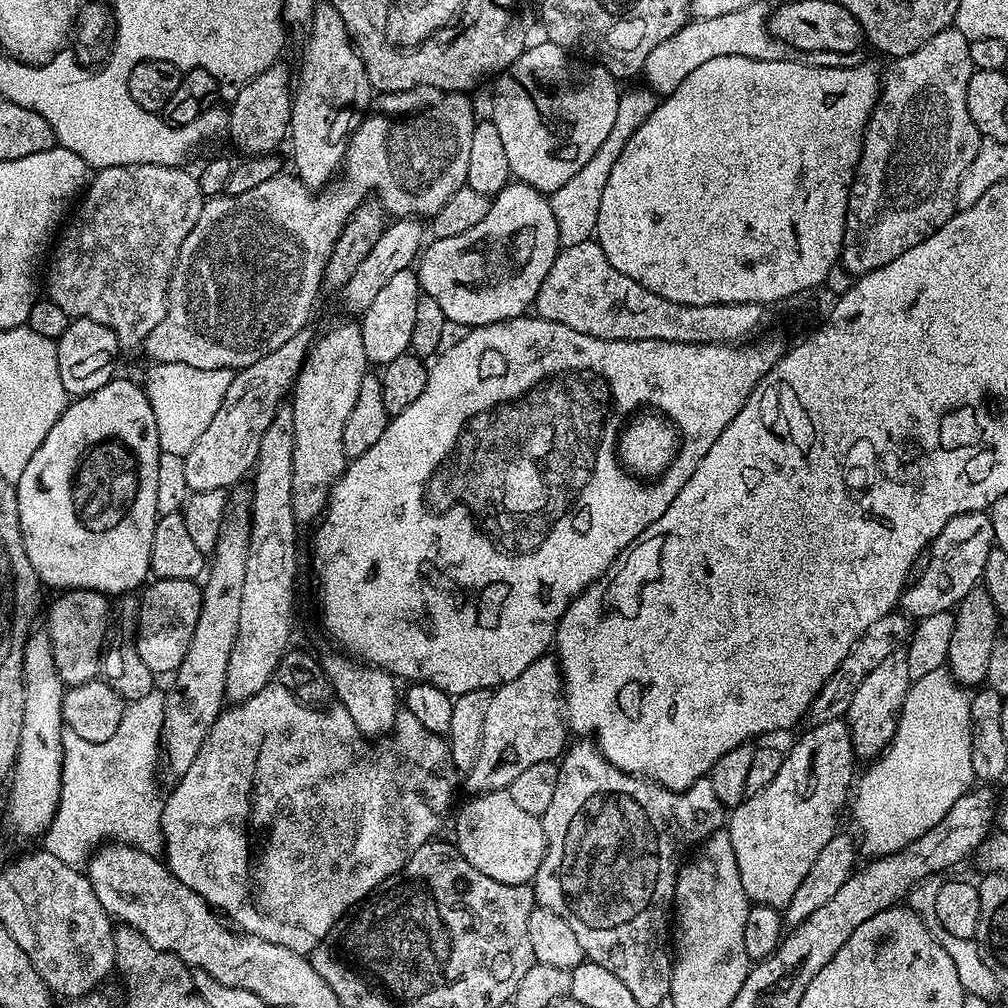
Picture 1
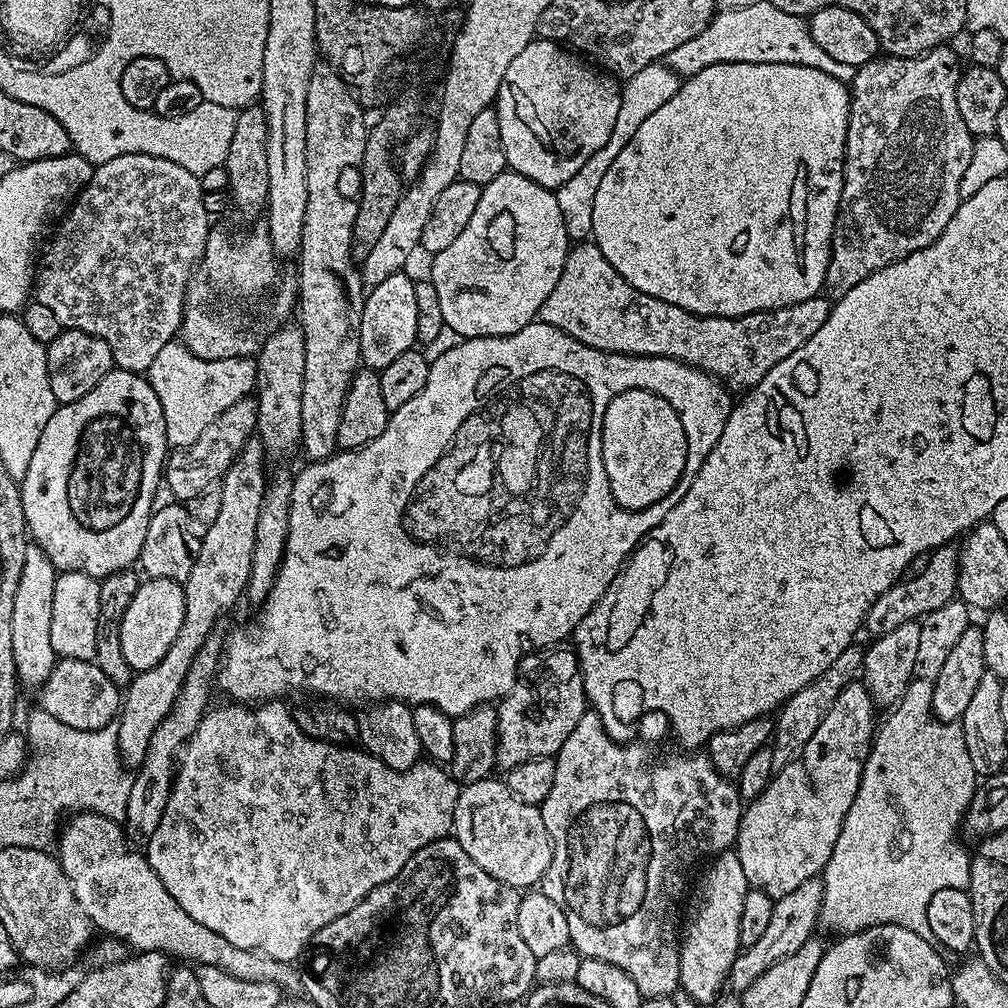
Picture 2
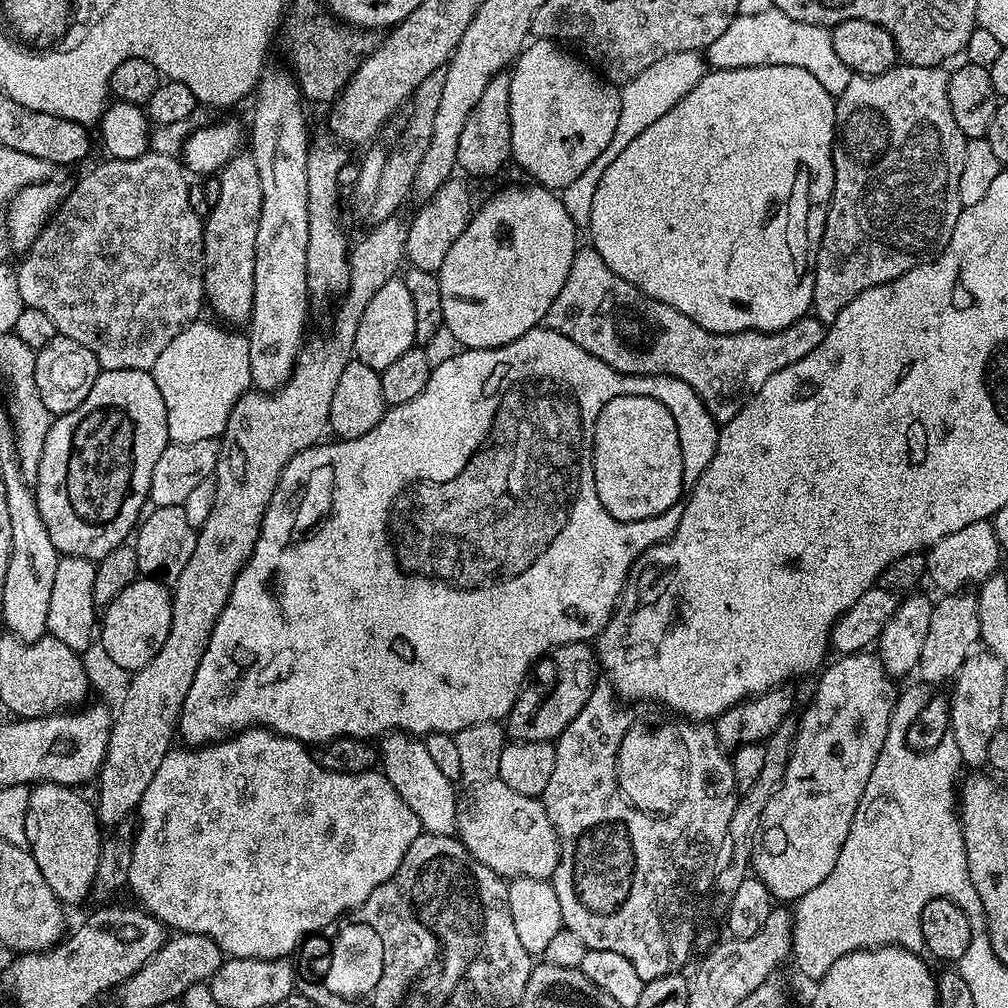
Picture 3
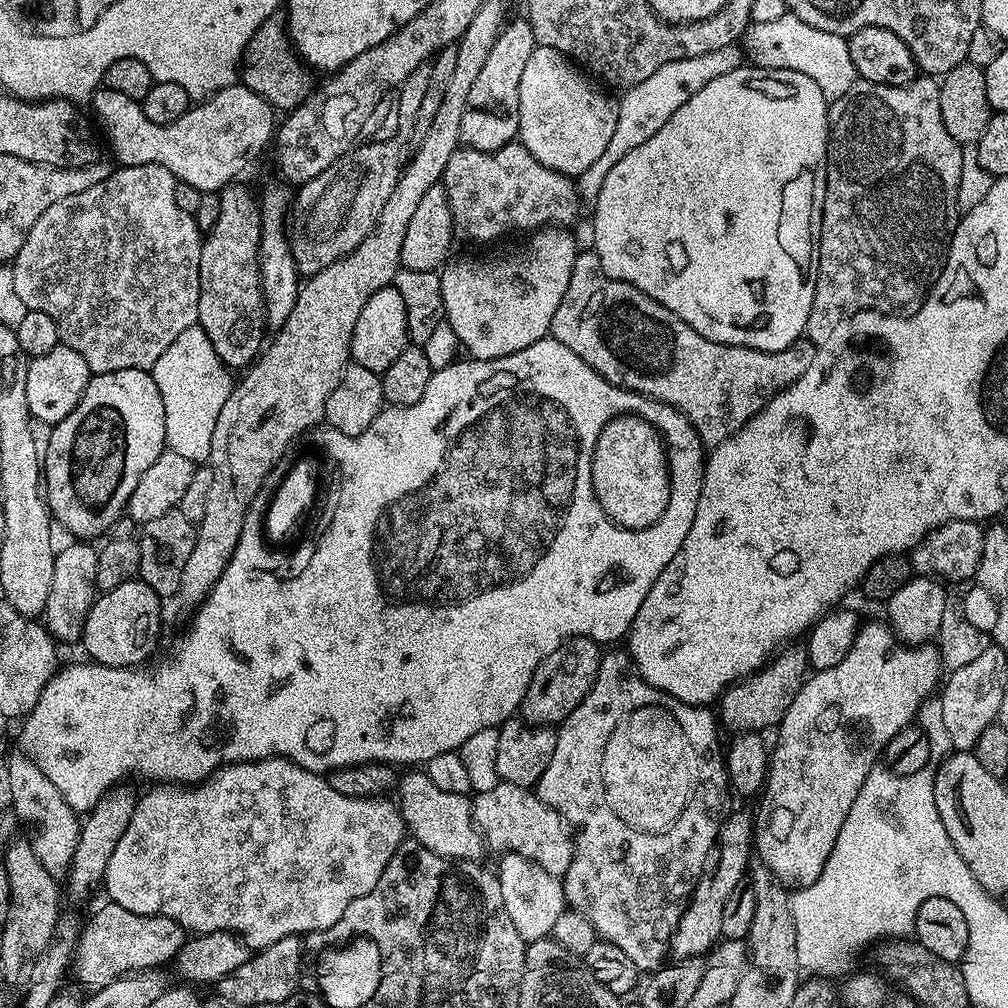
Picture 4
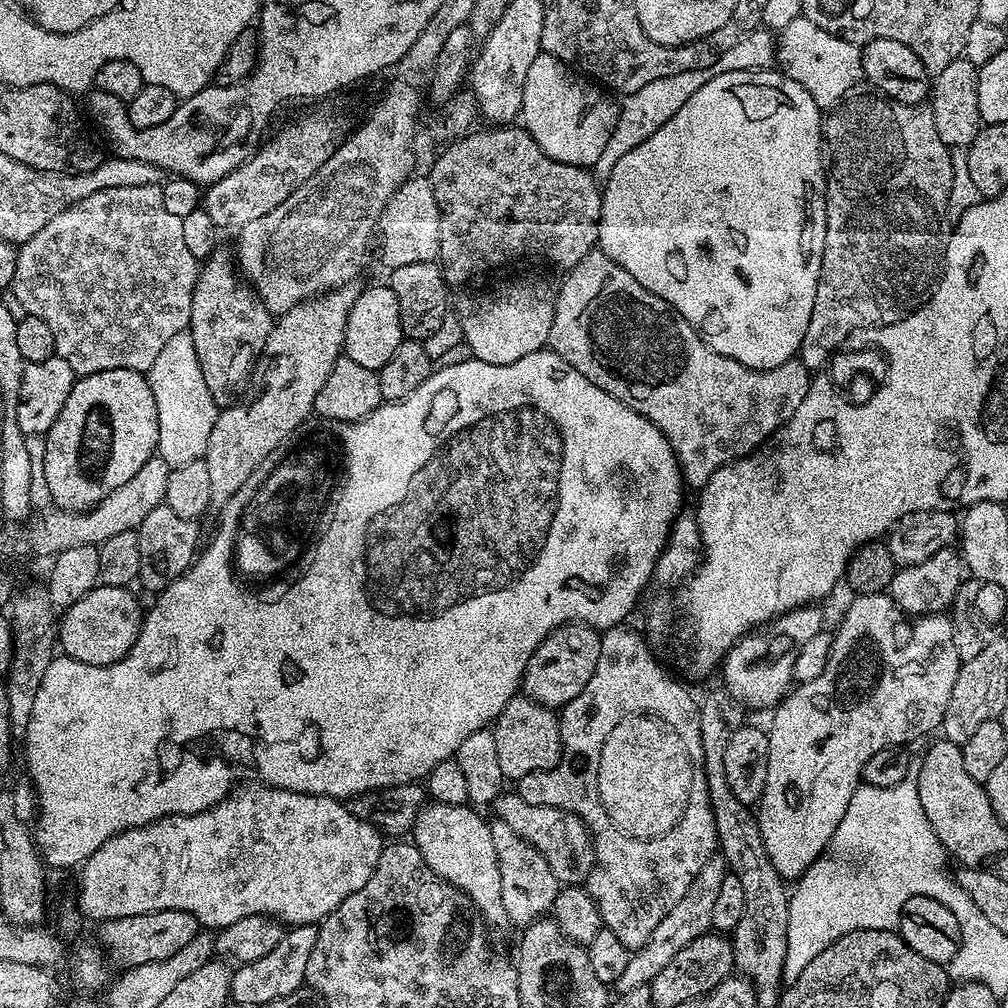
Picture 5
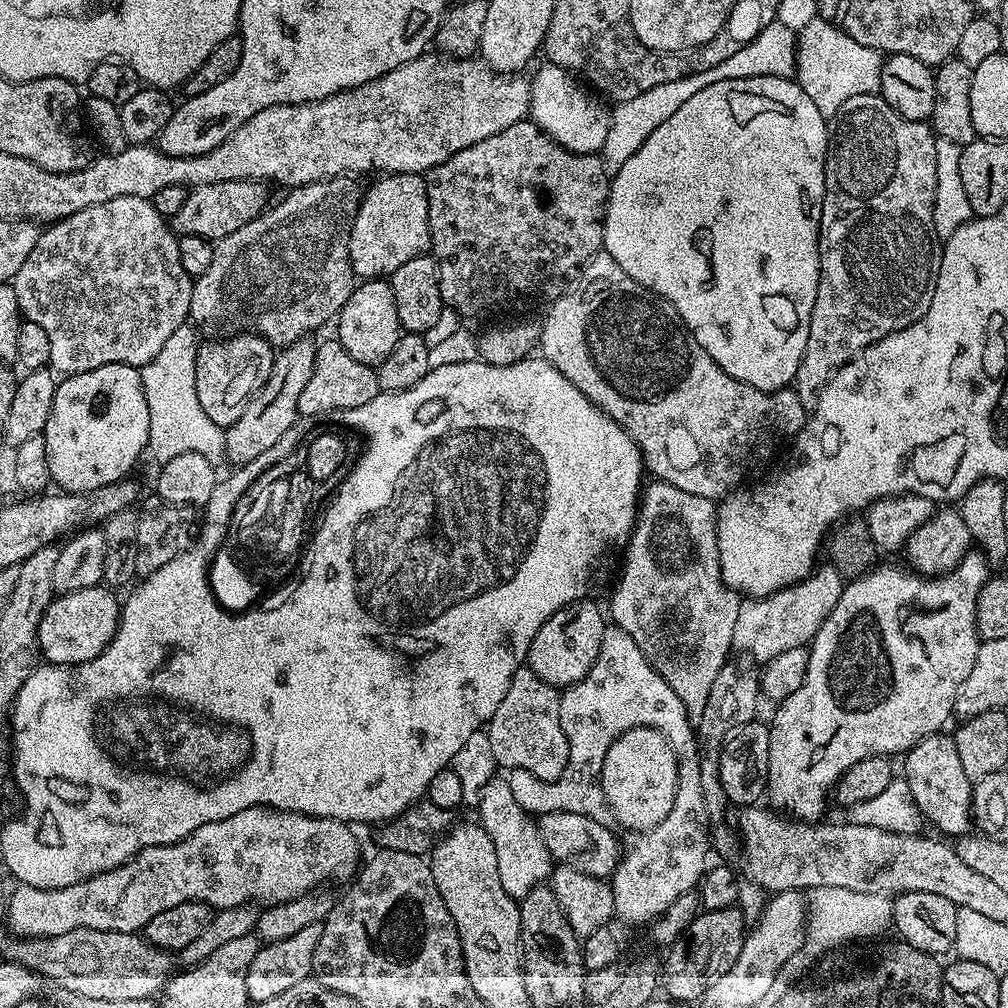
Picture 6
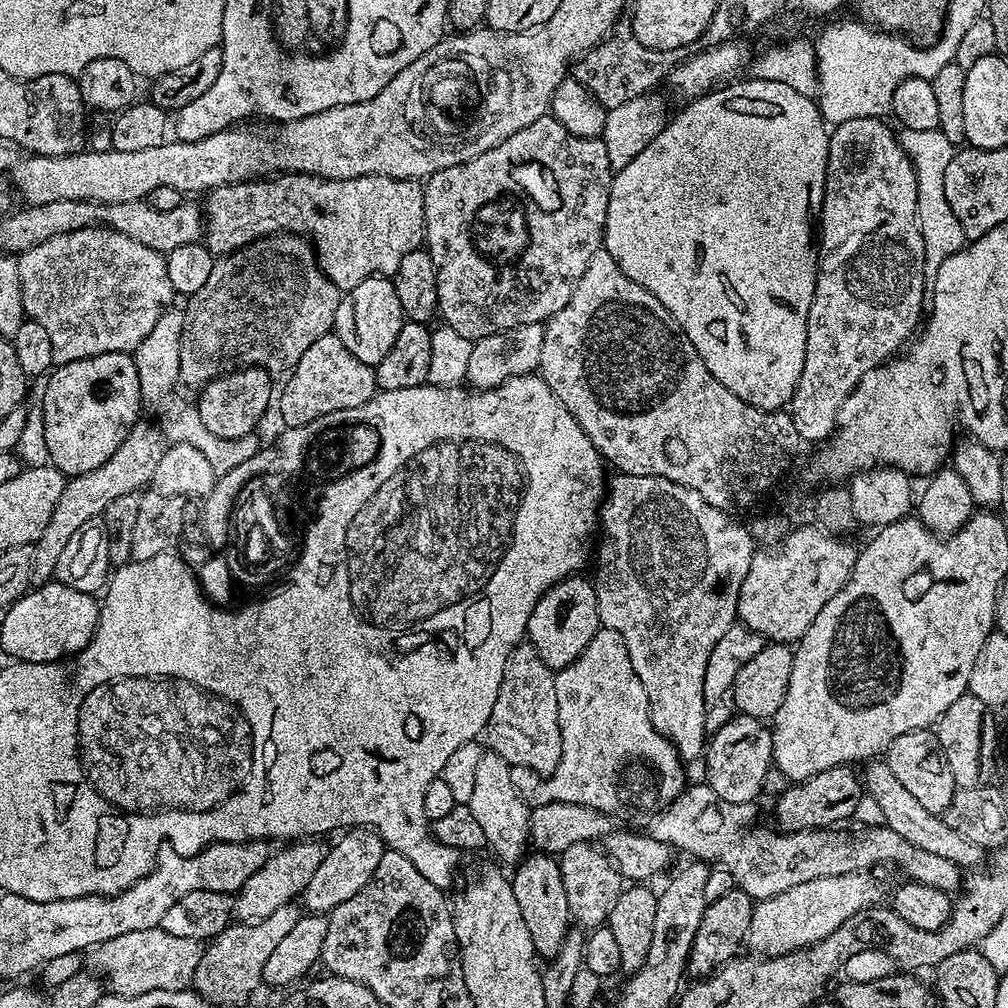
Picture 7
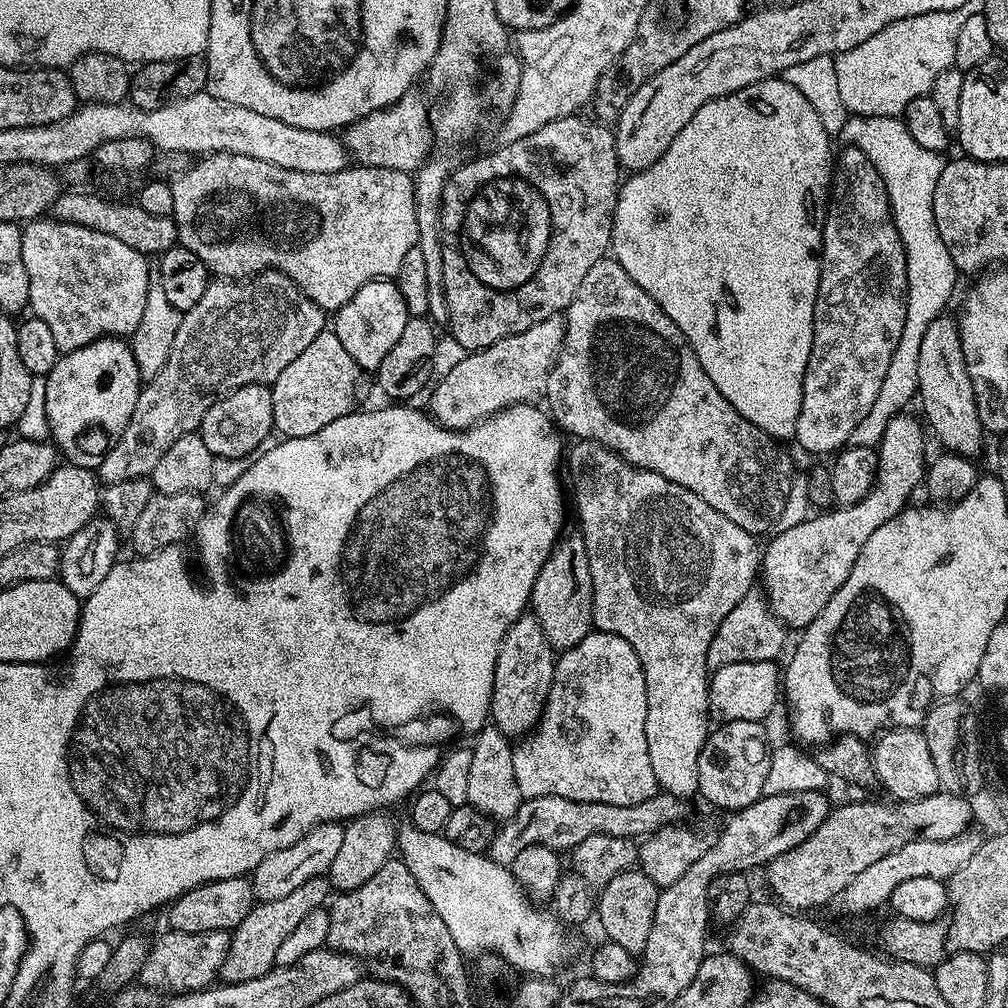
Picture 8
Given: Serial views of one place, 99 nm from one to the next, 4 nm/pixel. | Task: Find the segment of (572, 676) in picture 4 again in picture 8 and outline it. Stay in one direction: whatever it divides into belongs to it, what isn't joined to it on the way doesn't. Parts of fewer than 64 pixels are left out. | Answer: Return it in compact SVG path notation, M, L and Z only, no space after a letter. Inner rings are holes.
M578 534L565 535L552 549L552 555L542 566L542 570L532 587L530 608L538 618L552 649L573 648L587 641L589 632L593 631L594 628L592 622L592 587L590 586L588 555L584 549L584 542L578 542Z

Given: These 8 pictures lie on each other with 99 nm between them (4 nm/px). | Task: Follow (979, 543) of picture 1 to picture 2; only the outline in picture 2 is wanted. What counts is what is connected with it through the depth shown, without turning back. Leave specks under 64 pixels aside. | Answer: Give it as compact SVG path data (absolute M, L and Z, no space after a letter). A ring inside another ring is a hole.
M952 546L937 548L931 553L930 566L918 578L907 577L890 586L870 606L864 619L864 628L869 637L875 638L882 634L890 634L894 626L902 626L911 620L919 621L926 614L938 610L938 606L946 606L946 602L957 599L958 574L960 573L960 557L957 549Z

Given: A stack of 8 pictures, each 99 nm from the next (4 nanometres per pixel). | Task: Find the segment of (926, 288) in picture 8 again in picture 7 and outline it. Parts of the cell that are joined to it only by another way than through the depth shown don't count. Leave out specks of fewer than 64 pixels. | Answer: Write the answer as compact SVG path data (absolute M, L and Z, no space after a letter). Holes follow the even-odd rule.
M904 128L899 133L900 144L904 152L912 160L918 182L918 215L920 216L920 229L924 239L926 258L925 269L935 270L950 258L960 248L964 247L966 237L962 230L962 222L954 216L954 210L950 210L950 202L946 200L946 166L950 166L950 158L958 151L957 145L946 138L939 128L934 130L910 130Z

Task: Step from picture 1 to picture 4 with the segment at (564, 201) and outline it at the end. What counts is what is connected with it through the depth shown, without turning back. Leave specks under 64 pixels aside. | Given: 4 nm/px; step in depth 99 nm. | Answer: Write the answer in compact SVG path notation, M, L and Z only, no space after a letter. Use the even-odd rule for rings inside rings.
M731 44L722 46L722 50L711 52L710 54L698 54L697 56L687 56L678 58L674 62L666 62L650 74L650 78L638 82L638 86L627 89L623 93L624 97L619 97L616 109L618 110L618 126L614 126L614 138L610 138L610 146L602 153L602 158L598 158L580 176L575 177L576 193L585 205L595 205L598 198L598 190L602 190L602 182L606 182L606 174L610 174L610 166L615 166L618 158L622 154L630 154L634 146L646 142L646 138L654 138L666 122L670 122L670 114L678 110L678 106L690 102L706 82L714 82L722 74L730 74L730 70L741 67L745 63L746 57L743 47Z

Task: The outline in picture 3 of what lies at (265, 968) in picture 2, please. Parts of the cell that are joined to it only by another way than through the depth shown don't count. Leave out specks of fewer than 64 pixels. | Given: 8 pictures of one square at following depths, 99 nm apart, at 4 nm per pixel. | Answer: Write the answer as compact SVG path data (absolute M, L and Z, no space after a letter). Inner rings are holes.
M40 782L29 791L26 814L26 836L34 862L46 878L46 886L54 890L65 906L80 904L97 883L96 871L100 862L102 825L96 816L93 801L79 796L72 786Z

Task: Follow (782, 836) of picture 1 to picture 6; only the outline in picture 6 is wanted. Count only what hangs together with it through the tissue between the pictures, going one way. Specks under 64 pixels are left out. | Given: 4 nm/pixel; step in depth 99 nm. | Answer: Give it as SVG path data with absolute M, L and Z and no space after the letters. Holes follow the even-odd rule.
M976 550L969 551L953 572L931 578L925 578L907 567L904 569L896 564L882 564L873 567L863 576L845 583L842 598L838 598L838 606L830 610L826 622L822 622L818 634L812 639L808 648L808 666L802 686L798 686L798 690L794 690L790 698L779 701L777 708L780 709L773 714L772 720L770 719L770 762L768 763L766 800L777 813L787 814L797 822L816 822L823 817L820 815L823 814L828 800L830 804L830 793L842 778L842 774L850 770L850 766L854 766L854 762L862 762L862 758L875 756L892 758L895 757L895 752L907 753L909 748L922 742L922 738L937 735L943 729L940 727L948 719L953 719L954 698L958 698L958 690L962 682L966 682L966 677L974 666L974 658L978 658L982 641L976 632L976 603L984 583L990 578L990 571L988 572L990 561L987 556Z

